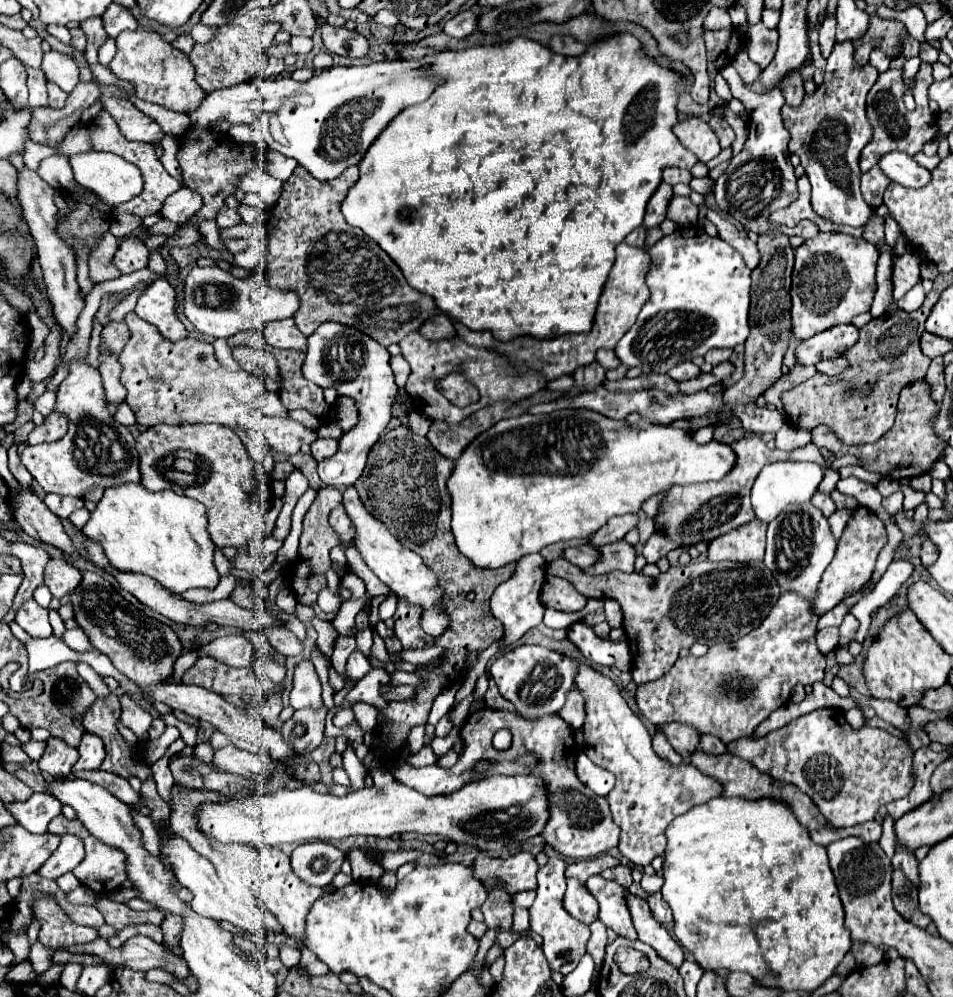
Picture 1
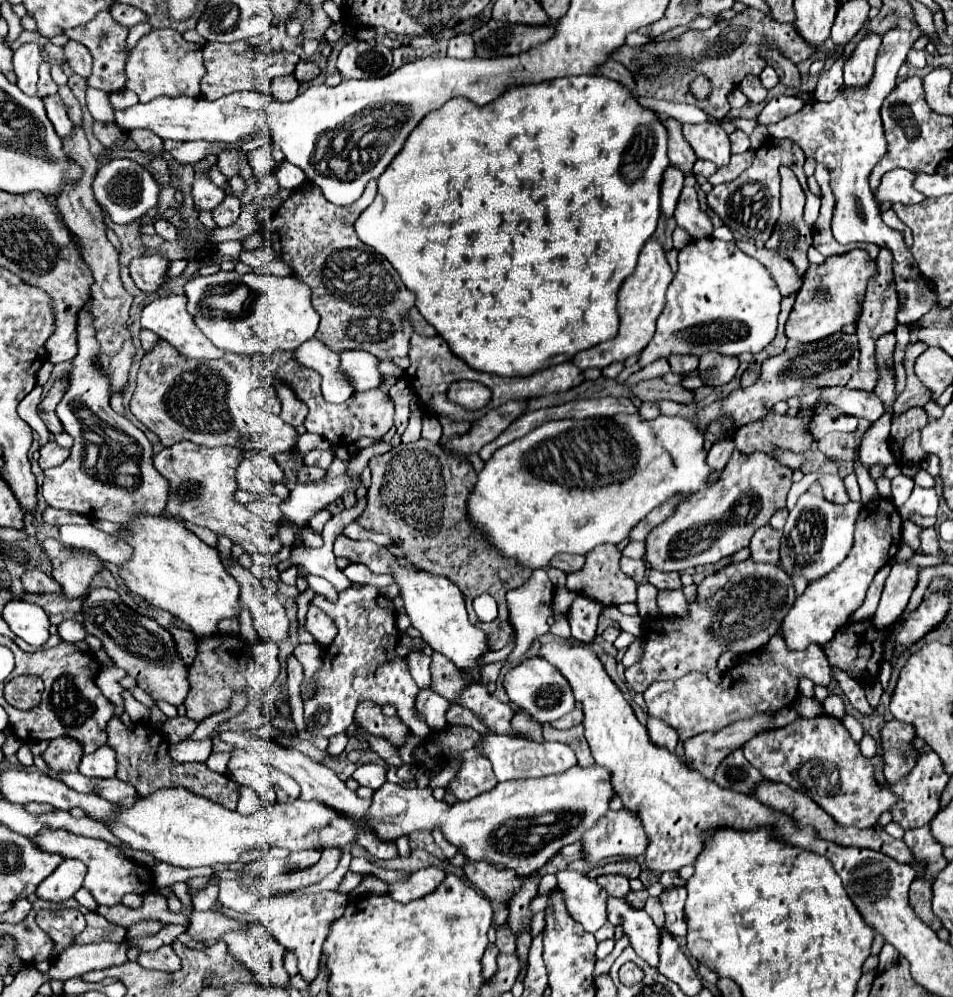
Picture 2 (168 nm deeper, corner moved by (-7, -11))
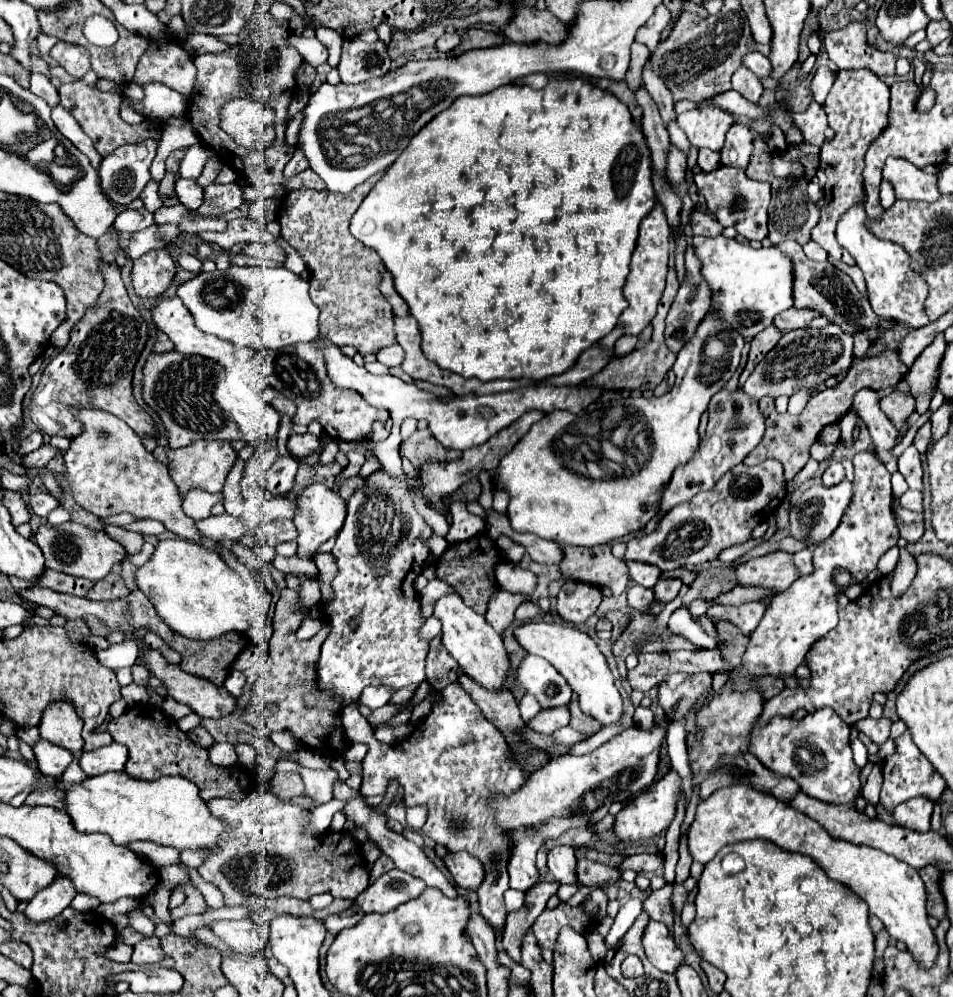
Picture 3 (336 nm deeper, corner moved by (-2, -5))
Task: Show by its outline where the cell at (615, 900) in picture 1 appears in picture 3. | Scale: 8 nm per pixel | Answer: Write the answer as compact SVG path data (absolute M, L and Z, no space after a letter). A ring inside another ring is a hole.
M650 920L640 940L642 940L642 948L648 960L662 972L674 974L678 962L684 960L682 950L676 946L674 938L668 934L668 928L660 922Z

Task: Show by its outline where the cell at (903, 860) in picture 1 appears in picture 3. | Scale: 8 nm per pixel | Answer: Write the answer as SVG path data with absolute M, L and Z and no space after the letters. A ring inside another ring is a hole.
M910 800L902 804L902 808L894 810L896 826L910 828L914 832L928 832L930 830L930 816L932 816L934 802L930 800Z

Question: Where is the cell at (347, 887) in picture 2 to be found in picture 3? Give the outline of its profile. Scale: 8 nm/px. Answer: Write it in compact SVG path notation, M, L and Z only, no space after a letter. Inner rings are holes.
M322 892L322 894L312 896L312 898L310 898L310 904L312 904L312 908L314 908L314 910L320 910L320 908L330 906L330 904L332 904L332 900L334 900L334 896L332 896L332 894Z

